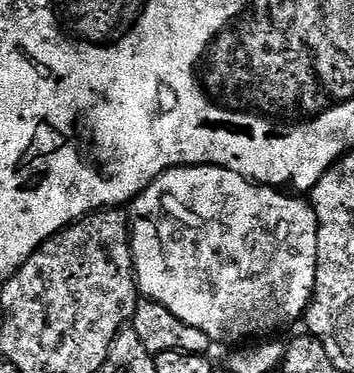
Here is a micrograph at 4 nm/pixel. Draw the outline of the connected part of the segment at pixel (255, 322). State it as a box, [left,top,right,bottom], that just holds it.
[131,166,317,344]

